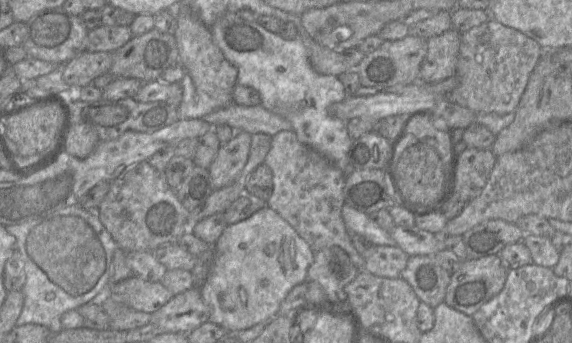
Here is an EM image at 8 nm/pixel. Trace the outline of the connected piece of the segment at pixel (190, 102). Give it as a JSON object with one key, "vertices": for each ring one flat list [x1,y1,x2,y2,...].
{"vertices":[[188,73,184,74,179,83,182,87,182,101,177,108,178,120,202,119,218,109,214,99,196,90]]}

